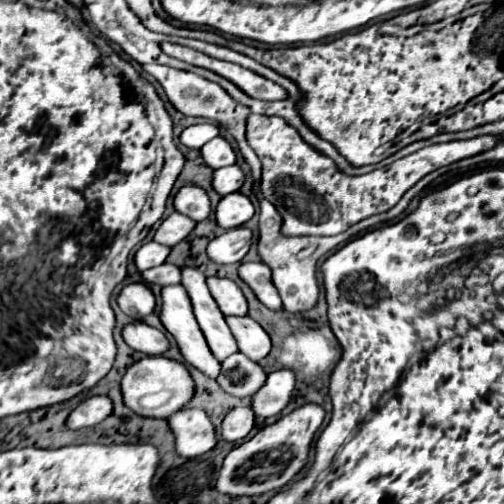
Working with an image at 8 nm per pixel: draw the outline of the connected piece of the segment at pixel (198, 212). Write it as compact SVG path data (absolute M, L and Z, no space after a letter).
M197 185L181 187L173 199L173 207L175 207L175 211L191 217L197 223L207 219L207 215L211 213L211 203L209 203L205 189L197 187Z

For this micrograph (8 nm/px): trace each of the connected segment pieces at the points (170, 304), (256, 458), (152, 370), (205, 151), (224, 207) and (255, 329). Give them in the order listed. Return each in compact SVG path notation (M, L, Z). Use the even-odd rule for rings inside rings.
M167 285L167 287L163 287L163 289L161 289L161 301L163 301L161 313L159 313L161 323L163 323L163 327L175 337L177 347L179 347L179 351L181 351L185 363L187 363L187 365L193 365L195 369L199 369L199 371L205 373L207 377L213 377L213 379L215 379L215 375L219 375L219 367L221 367L221 365L219 365L219 361L211 355L211 351L209 351L209 347L207 347L207 341L205 341L205 337L203 337L203 333L201 333L201 329L199 329L199 325L197 325L197 321L195 321L195 315L193 315L193 309L191 309L187 291L183 289L183 285Z
M305 403L273 425L265 425L263 429L259 429L249 441L233 447L223 461L223 469L217 479L217 491L229 497L257 497L285 489L307 467L309 447L315 431L323 423L323 417L325 409L321 405Z
M163 355L143 357L135 361L121 379L123 403L141 417L167 419L171 413L179 411L193 397L193 381L183 363L167 359Z
M215 137L209 143L205 143L201 147L201 157L203 157L205 165L211 169L219 169L219 167L235 163L235 153L223 137Z
M229 193L227 197L223 197L215 209L215 219L217 225L223 229L233 229L243 225L245 221L249 221L253 217L255 209L251 205L251 201L241 195L241 193Z
M227 317L225 321L235 335L237 347L243 355L253 361L259 361L269 353L271 339L257 321L253 321L251 317Z

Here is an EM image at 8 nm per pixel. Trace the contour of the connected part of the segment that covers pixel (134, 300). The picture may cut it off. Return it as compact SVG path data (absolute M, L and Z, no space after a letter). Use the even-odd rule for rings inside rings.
M129 283L121 289L117 305L125 315L141 321L155 309L155 297L147 283Z

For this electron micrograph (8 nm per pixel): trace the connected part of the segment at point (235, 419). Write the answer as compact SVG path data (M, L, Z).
M235 407L231 409L225 419L223 419L223 439L225 441L241 441L249 435L249 431L253 429L255 425L255 415L251 411L251 407Z

